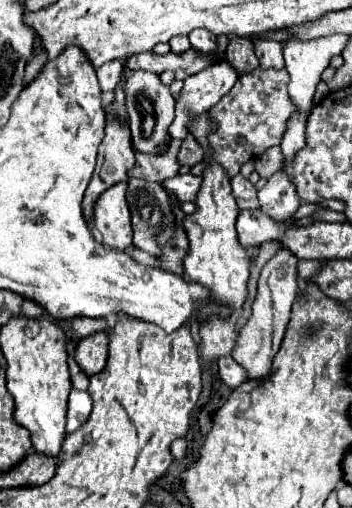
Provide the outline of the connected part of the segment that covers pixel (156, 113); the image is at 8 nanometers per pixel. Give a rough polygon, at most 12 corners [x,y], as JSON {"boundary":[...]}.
{"boundary":[[159,75],[127,85],[133,145],[159,155],[171,143],[175,99]]}

